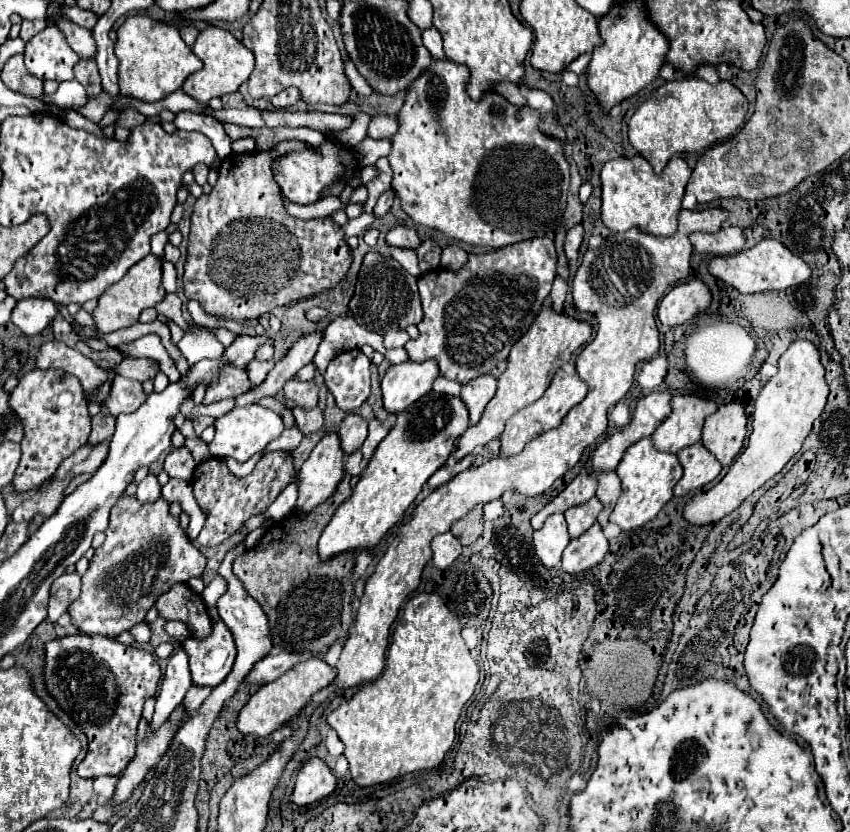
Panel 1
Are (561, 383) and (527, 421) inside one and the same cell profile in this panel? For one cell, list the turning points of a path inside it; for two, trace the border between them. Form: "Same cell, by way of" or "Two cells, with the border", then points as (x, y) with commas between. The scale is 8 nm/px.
Same cell, by way of (548, 404)

